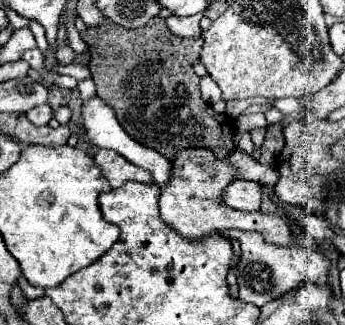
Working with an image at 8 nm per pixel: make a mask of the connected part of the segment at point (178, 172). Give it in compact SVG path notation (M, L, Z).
M187 149L173 161L173 181L169 181L169 187L161 189L159 199L159 211L165 225L169 225L175 233L179 233L185 239L205 239L211 235L219 235L227 229L239 229L239 231L257 231L263 235L263 239L271 245L289 247L295 243L295 235L285 223L285 219L277 215L267 215L261 211L237 211L221 203L221 193L225 185L233 181L235 169L225 163L225 159L215 159L213 151L209 149Z

